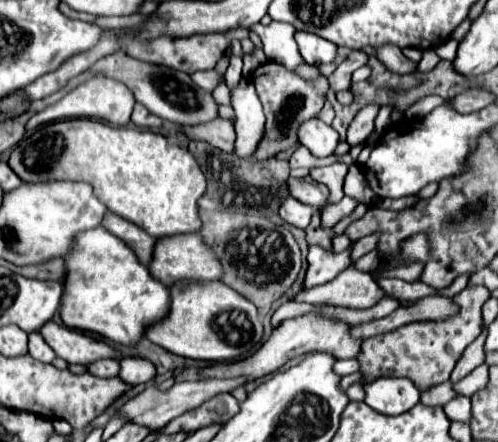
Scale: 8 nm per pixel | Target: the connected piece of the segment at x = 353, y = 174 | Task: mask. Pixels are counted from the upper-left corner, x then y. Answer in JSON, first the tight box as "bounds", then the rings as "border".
{"bounds":[343,163,375,205],"border":[[[353,163],[349,167],[343,191],[345,191],[345,195],[353,197],[357,203],[371,205],[375,199],[375,193],[369,193],[369,189],[365,189],[365,175],[363,175],[363,167],[359,163]]]}

